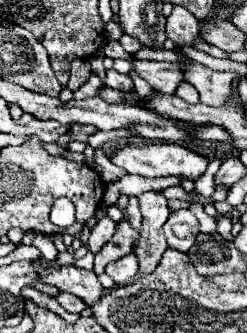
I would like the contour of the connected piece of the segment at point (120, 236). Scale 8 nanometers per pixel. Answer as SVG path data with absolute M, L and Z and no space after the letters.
M121 195L117 199L117 203L115 203L123 211L123 221L117 223L117 231L111 237L111 241L107 241L101 247L101 251L95 255L95 275L101 275L105 271L105 265L109 261L115 261L115 259L119 259L123 255L129 255L131 249L133 249L133 243L139 237L139 233L127 221L127 211L125 211L127 209L127 203L129 203L129 197L127 195Z

